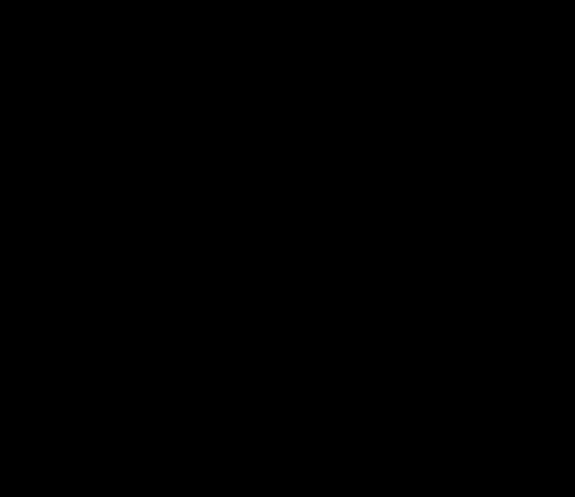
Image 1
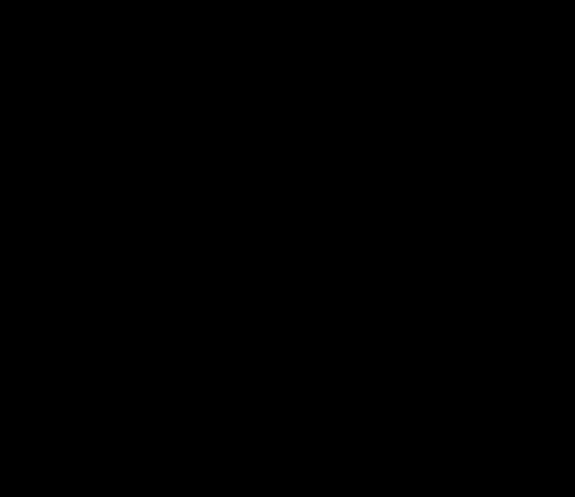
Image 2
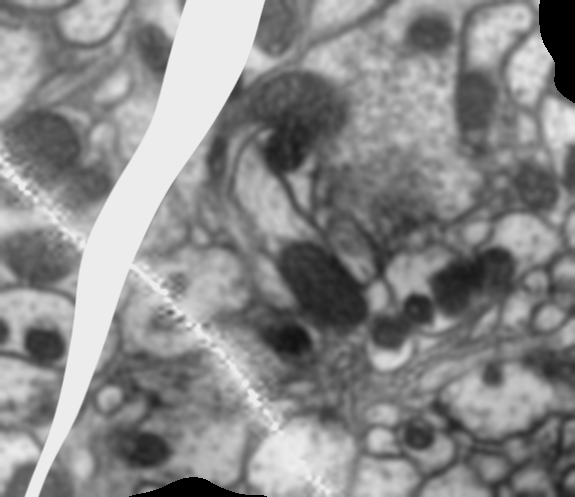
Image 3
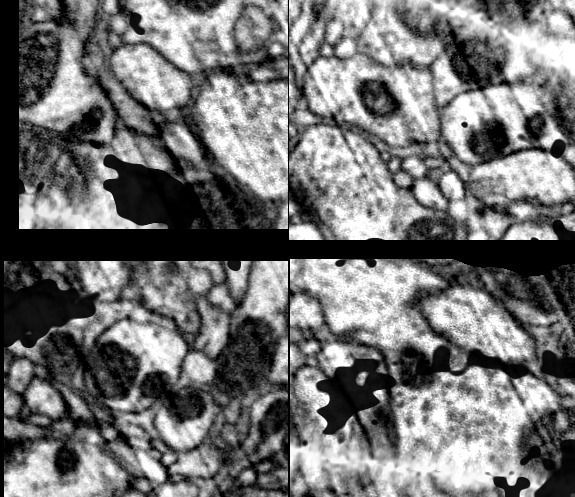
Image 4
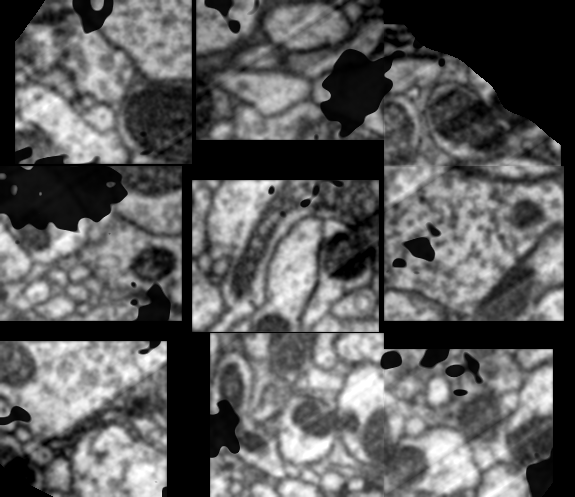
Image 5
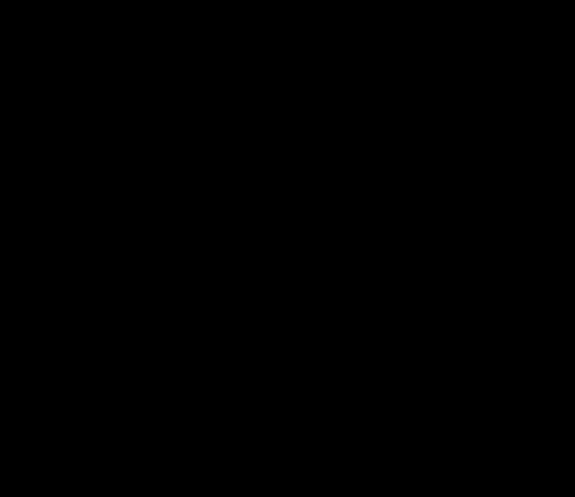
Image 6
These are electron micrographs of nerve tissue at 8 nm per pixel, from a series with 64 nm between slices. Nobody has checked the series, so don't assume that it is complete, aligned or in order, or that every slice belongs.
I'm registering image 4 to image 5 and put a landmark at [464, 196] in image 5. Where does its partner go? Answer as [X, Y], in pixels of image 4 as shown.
[475, 381]

